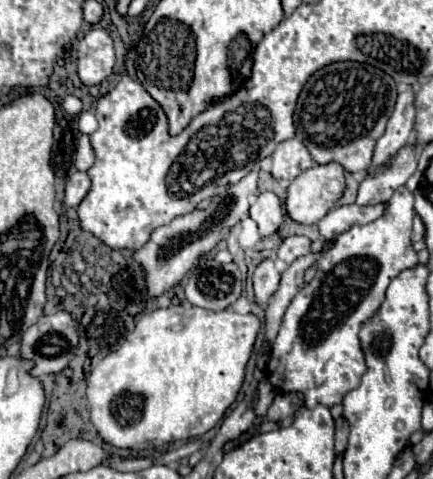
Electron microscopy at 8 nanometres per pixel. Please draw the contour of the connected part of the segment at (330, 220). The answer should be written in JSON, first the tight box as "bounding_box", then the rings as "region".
{"bounding_box":[318,203,384,241],"region":[[[356,203],[352,205],[342,205],[326,213],[324,219],[318,221],[320,237],[326,241],[334,241],[340,233],[350,229],[352,225],[364,225],[374,219],[378,219],[384,211],[384,205],[374,205],[374,207],[360,207]]]}

